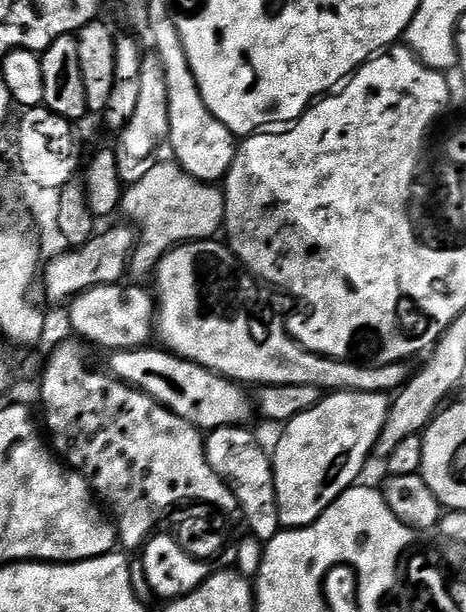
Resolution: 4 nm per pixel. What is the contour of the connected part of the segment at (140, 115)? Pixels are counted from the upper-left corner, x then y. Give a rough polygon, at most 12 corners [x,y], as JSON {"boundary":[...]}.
{"boundary":[[143,53],[137,107],[113,142],[124,186],[141,183],[169,131],[165,67]]}

